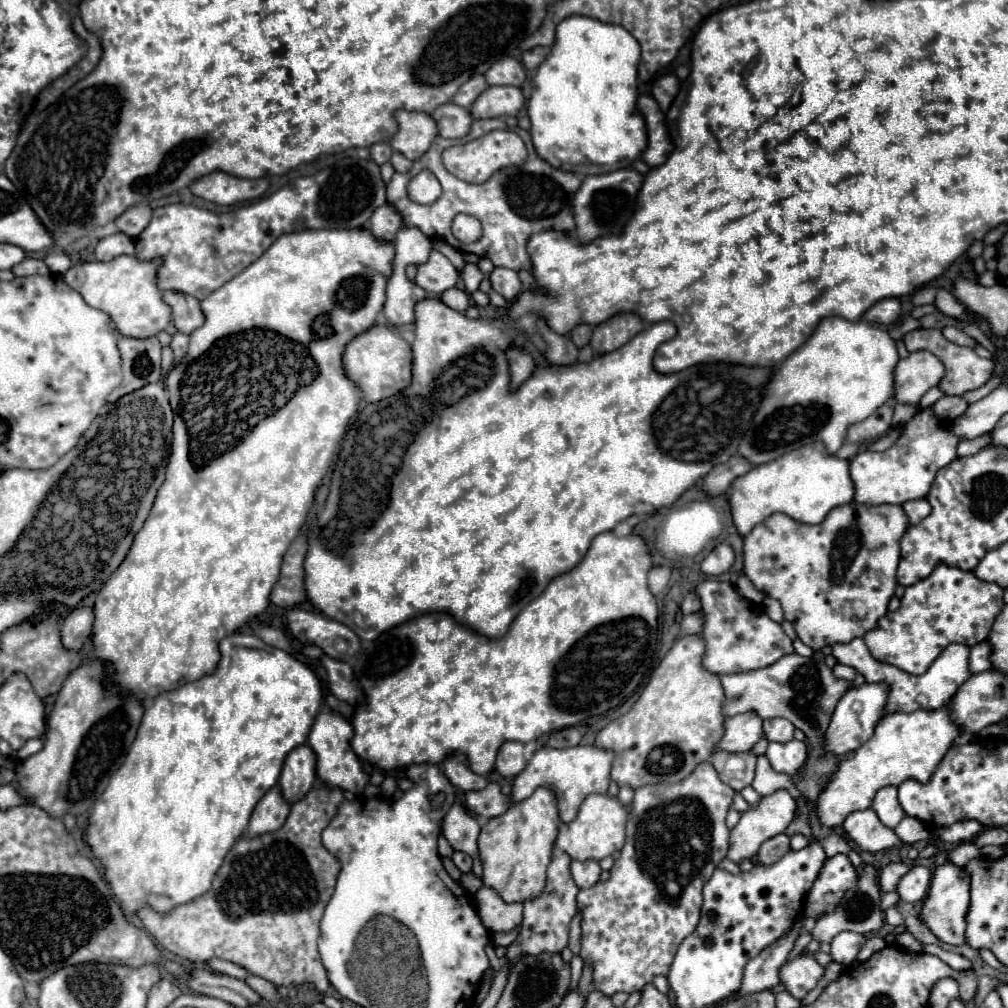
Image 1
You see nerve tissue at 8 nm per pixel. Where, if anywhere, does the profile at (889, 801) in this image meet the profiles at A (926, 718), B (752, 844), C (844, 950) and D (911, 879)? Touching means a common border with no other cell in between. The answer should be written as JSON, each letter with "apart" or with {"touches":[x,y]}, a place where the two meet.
{"A":{"touches":[879,790]},"B":"apart","C":"apart","D":"apart"}

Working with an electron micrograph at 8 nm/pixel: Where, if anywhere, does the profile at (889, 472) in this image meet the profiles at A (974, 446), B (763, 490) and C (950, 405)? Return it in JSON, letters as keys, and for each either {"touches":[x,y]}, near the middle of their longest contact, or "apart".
{"A":{"touches":[956,449]},"B":{"touches":[851,481]},"C":{"touches":[937,416]}}

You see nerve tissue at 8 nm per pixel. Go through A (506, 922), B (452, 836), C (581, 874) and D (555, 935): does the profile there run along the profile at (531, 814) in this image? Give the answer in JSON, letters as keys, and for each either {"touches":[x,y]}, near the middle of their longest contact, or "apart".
{"A":{"touches":[500,896]},"B":{"touches":[478,851]},"C":"apart","D":{"touches":[545,880]}}

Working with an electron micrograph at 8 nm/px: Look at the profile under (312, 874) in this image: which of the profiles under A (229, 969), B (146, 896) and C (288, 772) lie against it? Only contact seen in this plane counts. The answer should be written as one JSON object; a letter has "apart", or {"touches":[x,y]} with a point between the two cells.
{"A":{"touches":[230,962]},"B":{"touches":[197,896]},"C":{"touches":[305,794]}}

